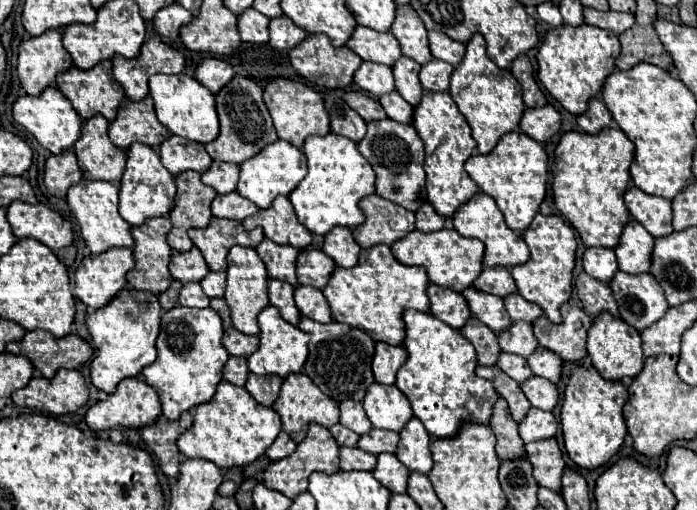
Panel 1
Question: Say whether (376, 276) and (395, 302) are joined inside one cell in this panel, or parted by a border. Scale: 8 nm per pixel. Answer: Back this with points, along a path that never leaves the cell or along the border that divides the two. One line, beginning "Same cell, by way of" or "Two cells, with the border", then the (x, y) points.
Same cell, by way of (385, 285), (392, 305)

